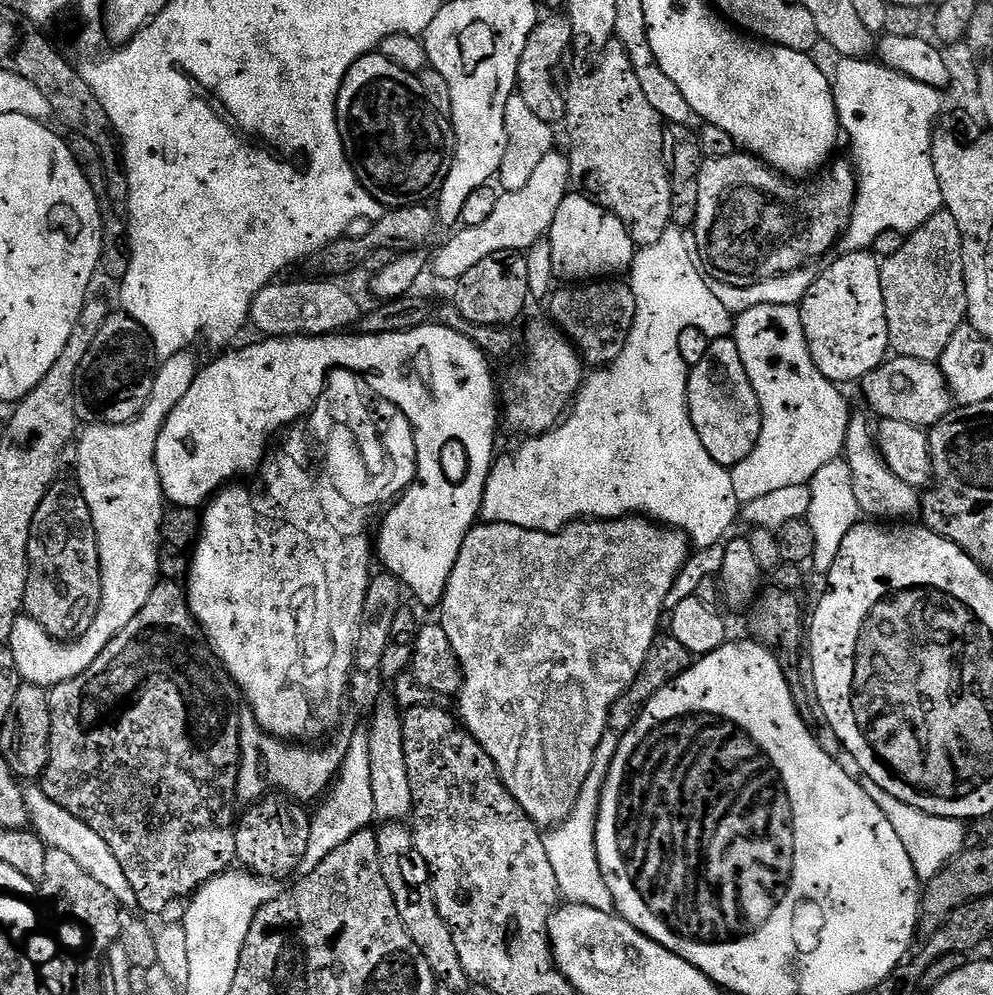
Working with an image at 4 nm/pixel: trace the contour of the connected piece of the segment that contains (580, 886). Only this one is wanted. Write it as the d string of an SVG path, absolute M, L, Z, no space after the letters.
M605 734L594 754L594 766L582 786L582 794L574 806L571 816L559 825L545 839L546 854L550 854L550 866L554 866L554 878L558 878L560 895L567 903L590 906L594 910L612 912L614 901L606 877L600 869L598 851L598 817L600 814L600 795L608 782L608 771L616 758L616 750L621 747L619 735Z

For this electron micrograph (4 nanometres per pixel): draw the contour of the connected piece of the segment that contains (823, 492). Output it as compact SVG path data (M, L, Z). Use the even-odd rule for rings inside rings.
M841 458L822 466L822 470L814 474L809 492L810 506L806 519L810 530L814 530L814 554L810 564L820 574L826 574L834 566L834 558L838 558L838 550L842 550L842 538L846 538L853 526L862 520L858 498L854 498L854 478L847 459Z

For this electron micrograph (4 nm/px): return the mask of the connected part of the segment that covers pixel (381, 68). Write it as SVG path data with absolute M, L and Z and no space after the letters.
M379 54L363 56L354 62L354 66L350 66L342 82L336 103L336 117L344 143L344 155L352 163L360 185L385 209L422 204L431 201L431 196L433 199L439 193L452 165L454 140L450 135L449 117L426 102L419 75L406 71Z

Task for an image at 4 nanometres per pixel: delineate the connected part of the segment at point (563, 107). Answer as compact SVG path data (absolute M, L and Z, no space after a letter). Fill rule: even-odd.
M548 14L537 23L536 29L530 34L526 42L526 50L522 50L522 58L518 66L516 83L518 85L518 95L542 118L542 122L556 126L560 120L565 119L568 111L568 102L565 93L560 93L560 88L556 85L556 71L560 68L560 63L564 60L564 51L572 48L572 27L567 15Z

